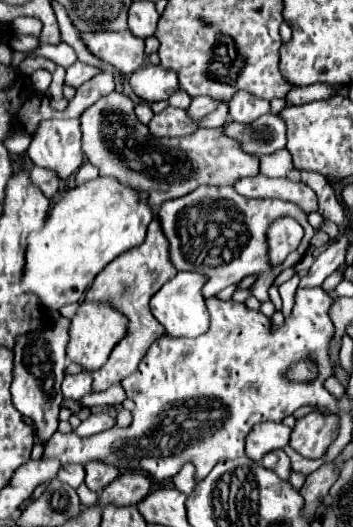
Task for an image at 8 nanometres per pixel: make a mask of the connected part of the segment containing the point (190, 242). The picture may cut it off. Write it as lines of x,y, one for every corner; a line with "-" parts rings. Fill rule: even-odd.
202,186
194,192
182,196
182,200
168,200
160,212
158,220
162,224
162,232
170,242
170,260
178,272
198,272
206,276
206,284
202,286
202,296
212,298
220,290
230,284
240,282
246,276
256,276
254,286
250,288
252,296
260,302
268,300
268,290
278,278
278,274
290,266
296,266
304,252
310,246
310,238
314,236
314,228
306,220
306,212
302,212
296,204
282,202
282,200
252,200
238,196
230,186
-
200,202
210,202
202,206
-
292,216
304,228
304,240
300,246
276,268
270,270
266,248
264,248
264,232
268,226
280,218
-
208,234
208,236
206,236

